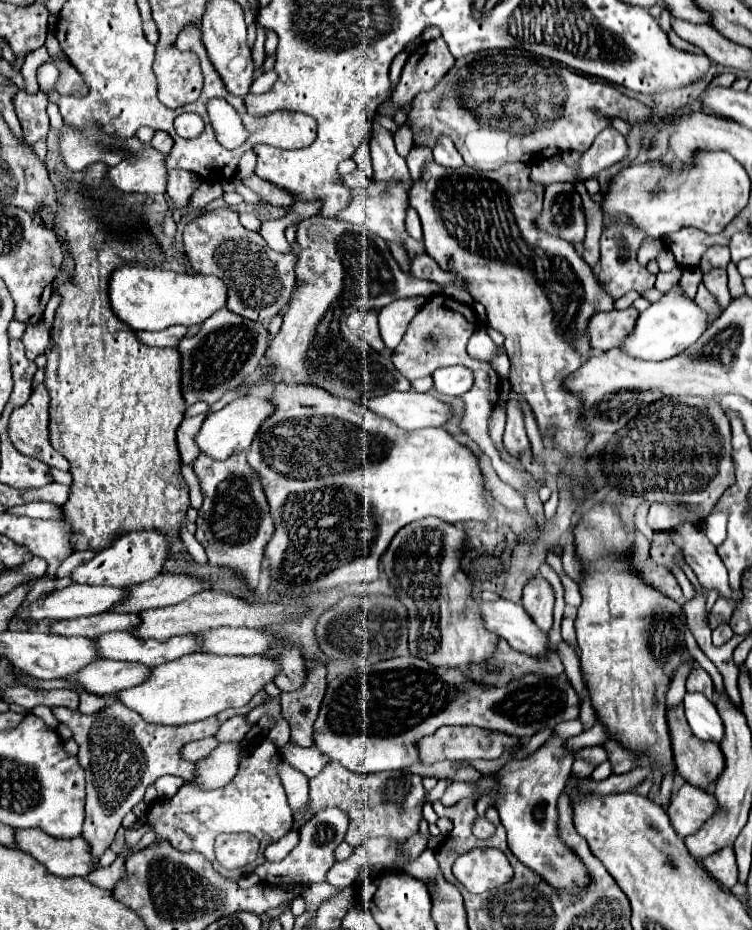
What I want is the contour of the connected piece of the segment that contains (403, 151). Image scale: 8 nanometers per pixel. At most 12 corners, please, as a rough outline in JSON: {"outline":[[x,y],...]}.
{"outline":[[409,127],[395,133],[395,147],[401,157],[407,157],[413,139]]}

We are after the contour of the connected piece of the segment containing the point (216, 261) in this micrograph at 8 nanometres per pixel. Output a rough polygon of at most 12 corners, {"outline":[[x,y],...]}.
{"outline":[[225,207],[183,229],[195,271],[229,311],[267,323],[289,303],[297,253],[273,251]]}

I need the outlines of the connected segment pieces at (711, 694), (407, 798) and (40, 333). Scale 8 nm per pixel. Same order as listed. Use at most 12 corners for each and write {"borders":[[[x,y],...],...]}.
{"borders":[[[695,667],[687,677],[687,691],[701,691],[715,701],[709,673]],[[329,761],[309,779],[313,813],[349,815],[357,835],[419,833],[421,775],[363,775]],[[43,323],[27,327],[21,341],[27,357],[35,359],[49,345]]]}

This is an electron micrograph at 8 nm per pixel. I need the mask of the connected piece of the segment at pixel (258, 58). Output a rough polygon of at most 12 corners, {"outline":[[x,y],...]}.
{"outline":[[257,23],[252,58],[259,67],[265,61],[264,27]]}

